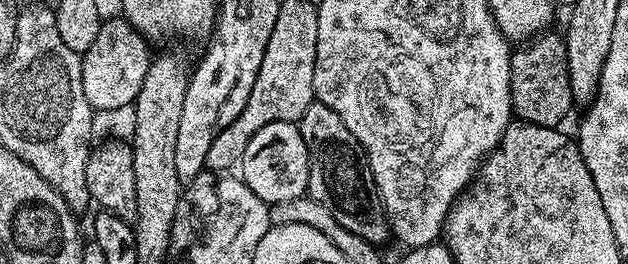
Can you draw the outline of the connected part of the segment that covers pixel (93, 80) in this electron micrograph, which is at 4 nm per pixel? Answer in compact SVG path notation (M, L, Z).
M125 18L103 19L100 34L96 34L92 46L81 53L84 98L88 98L95 113L114 112L117 108L129 109L144 86L144 74L152 59L151 45L146 37L136 31Z

